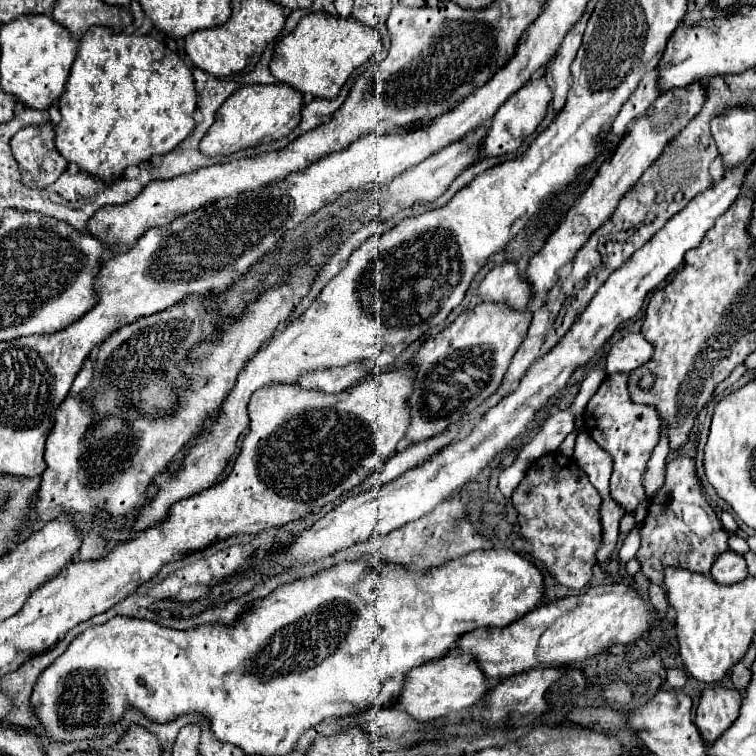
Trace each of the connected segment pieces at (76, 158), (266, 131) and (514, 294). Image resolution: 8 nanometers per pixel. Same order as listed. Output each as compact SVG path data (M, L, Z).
M90 27L80 39L78 55L60 97L62 121L56 125L54 141L70 163L108 183L120 177L128 165L140 165L154 155L174 151L196 127L196 99L198 93L188 65L164 41L152 35L122 35L106 27Z
M244 85L222 103L214 125L200 141L200 151L208 157L232 155L240 149L274 143L286 137L298 123L302 111L302 93L288 85Z
M516 261L496 265L480 283L478 297L486 303L506 303L508 307L522 309L530 303L530 287L526 277L520 275Z

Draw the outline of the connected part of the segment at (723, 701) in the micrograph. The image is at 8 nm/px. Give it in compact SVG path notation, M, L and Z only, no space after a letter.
M706 687L702 691L696 707L696 725L708 745L712 745L738 719L740 703L742 695L736 689Z

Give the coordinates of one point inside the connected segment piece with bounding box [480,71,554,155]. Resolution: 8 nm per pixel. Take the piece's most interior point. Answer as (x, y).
(517, 119)

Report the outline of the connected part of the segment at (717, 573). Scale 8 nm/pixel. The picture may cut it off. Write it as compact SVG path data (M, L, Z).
M726 551L716 557L710 575L718 583L738 583L748 577L746 561L744 561L744 557L736 555L732 551Z

